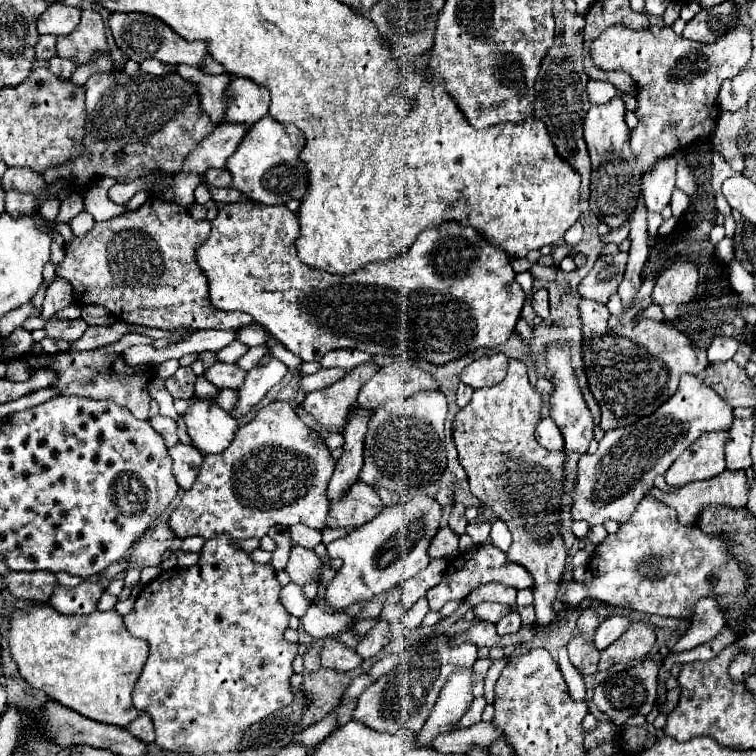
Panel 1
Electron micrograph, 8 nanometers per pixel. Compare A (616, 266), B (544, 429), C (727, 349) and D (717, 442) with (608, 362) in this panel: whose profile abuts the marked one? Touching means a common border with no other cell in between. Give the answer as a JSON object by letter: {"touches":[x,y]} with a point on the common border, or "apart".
{"A":{"touches":[594,300]},"B":"apart","C":{"touches":[706,355]},"D":"apart"}

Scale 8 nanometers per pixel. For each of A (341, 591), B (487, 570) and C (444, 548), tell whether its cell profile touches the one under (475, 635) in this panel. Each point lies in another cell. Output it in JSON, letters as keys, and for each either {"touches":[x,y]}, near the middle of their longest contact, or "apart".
{"A":"apart","B":"apart","C":"apart"}

